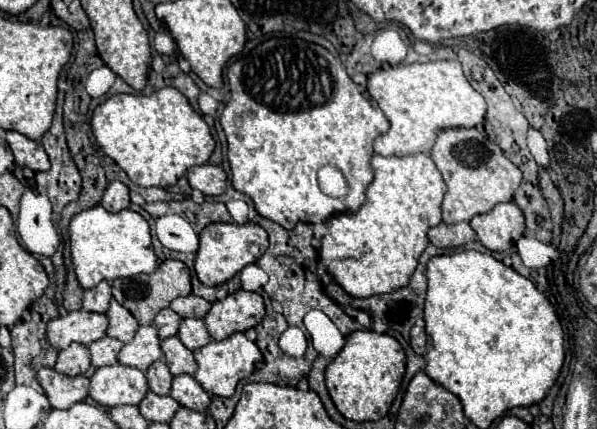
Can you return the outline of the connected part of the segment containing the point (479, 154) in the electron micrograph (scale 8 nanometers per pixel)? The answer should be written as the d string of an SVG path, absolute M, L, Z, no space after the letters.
M485 114L484 120L478 124L478 126L474 126L474 128L446 128L446 130L442 130L440 134L438 134L438 140L436 140L436 144L434 144L434 148L432 148L432 152L430 152L430 156L432 156L432 160L434 160L434 164L436 164L436 168L440 170L440 174L442 174L442 178L444 178L444 182L446 182L446 186L448 186L448 192L446 192L446 196L444 196L444 202L442 202L442 222L444 224L456 224L456 222L462 222L462 220L472 220L476 214L486 214L486 212L490 212L496 204L500 204L500 202L510 202L512 200L512 196L514 196L514 192L516 192L516 188L520 186L520 182L522 182L522 172L502 154L502 150L494 144L494 142L490 142L488 140L488 136L484 130L485 124Z

